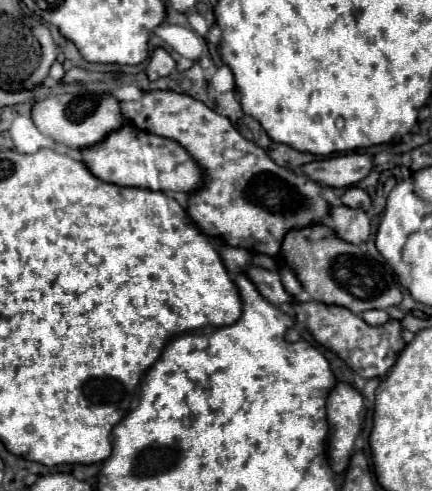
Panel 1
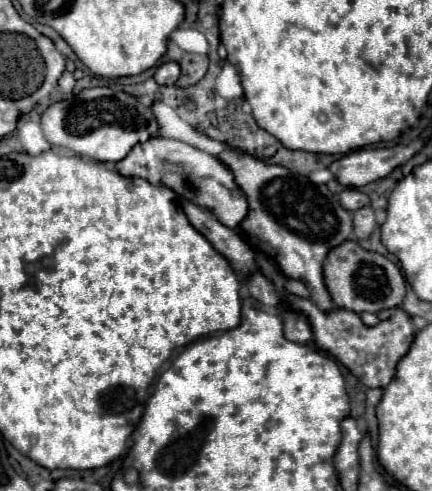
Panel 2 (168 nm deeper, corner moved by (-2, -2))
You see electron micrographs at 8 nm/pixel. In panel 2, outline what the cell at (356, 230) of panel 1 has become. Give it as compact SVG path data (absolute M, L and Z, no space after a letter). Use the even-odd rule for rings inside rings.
M363 207L353 213L353 233L357 239L367 239L373 227L375 227L375 217L371 207Z

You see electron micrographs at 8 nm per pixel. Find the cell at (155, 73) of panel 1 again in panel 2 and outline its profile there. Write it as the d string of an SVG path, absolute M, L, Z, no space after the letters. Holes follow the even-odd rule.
M173 61L159 65L157 71L155 71L155 81L159 85L175 85L177 79L179 79L179 65L173 63Z

